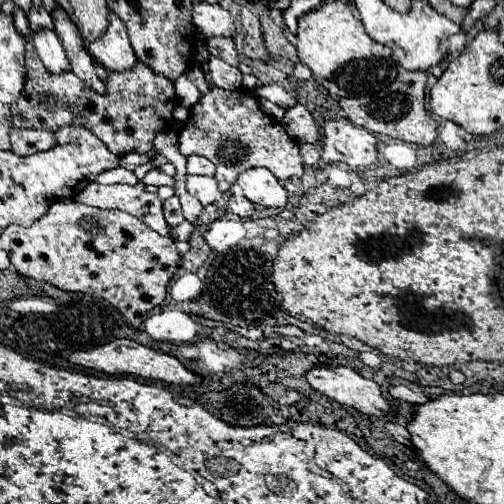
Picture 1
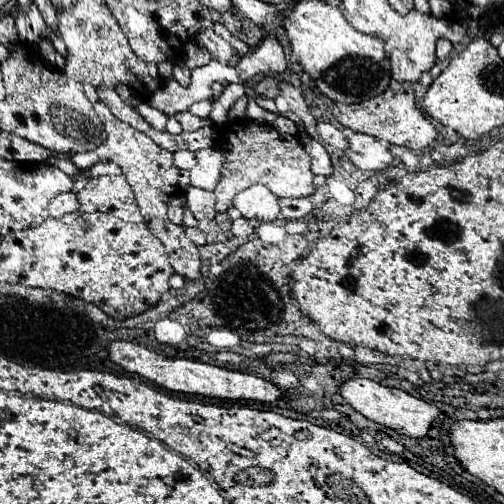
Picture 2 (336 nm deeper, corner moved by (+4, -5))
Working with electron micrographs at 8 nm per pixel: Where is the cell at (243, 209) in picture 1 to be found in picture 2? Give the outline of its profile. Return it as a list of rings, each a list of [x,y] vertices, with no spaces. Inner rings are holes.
[[[240,217],[240,219],[232,221],[230,231],[232,231],[232,235],[236,235],[236,237],[250,237],[250,235],[254,233],[254,227],[252,227],[252,223],[250,223],[248,219]]]

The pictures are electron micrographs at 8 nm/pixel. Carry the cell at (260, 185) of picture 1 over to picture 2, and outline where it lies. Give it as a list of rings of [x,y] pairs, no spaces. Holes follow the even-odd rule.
[[[252,185],[234,197],[234,207],[246,219],[274,221],[280,215],[278,197],[272,195],[264,185]]]

